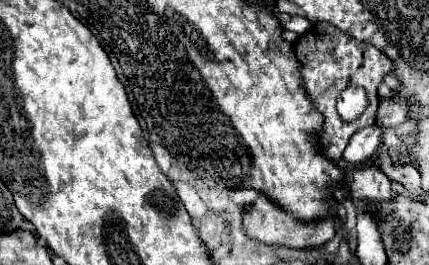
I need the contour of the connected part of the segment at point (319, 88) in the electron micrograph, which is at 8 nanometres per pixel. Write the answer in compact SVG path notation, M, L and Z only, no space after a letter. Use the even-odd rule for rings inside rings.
M325 21L311 25L309 31L295 41L293 49L295 49L297 61L301 63L301 77L305 81L307 95L311 97L311 103L315 103L315 109L319 109L319 113L323 113L323 127L317 133L317 139L321 143L325 157L329 161L337 163L337 161L341 161L341 155L345 151L349 137L363 127L375 125L375 113L377 113L377 105L379 105L377 87L383 81L383 77L389 73L387 69L391 69L391 73L395 71L393 61L383 51L373 47L371 43L357 41L357 39L349 37L347 33L343 33L339 27L325 23ZM349 85L365 87L367 95L369 95L369 107L365 109L361 119L357 119L355 123L345 123L335 109L339 93Z

